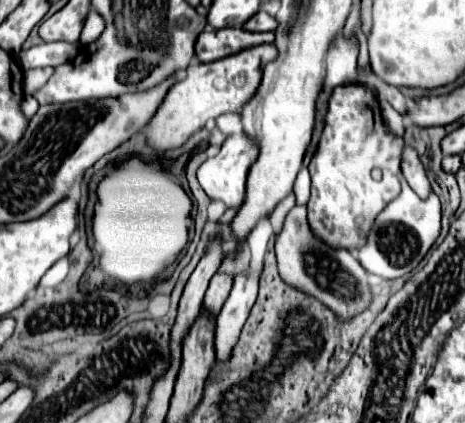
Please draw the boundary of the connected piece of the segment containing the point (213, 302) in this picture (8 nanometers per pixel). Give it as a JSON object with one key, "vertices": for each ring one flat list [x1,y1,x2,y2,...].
{"vertices":[[215,274,209,282,209,288,207,288,207,294,205,294,205,300,203,300,203,306,213,312,213,314,219,314,223,302,227,300,229,292,231,292,231,284,233,284,233,276,229,274]]}

